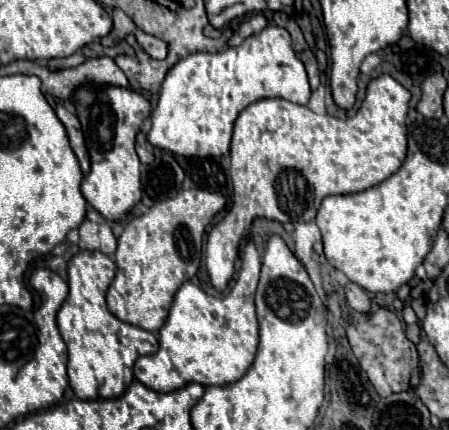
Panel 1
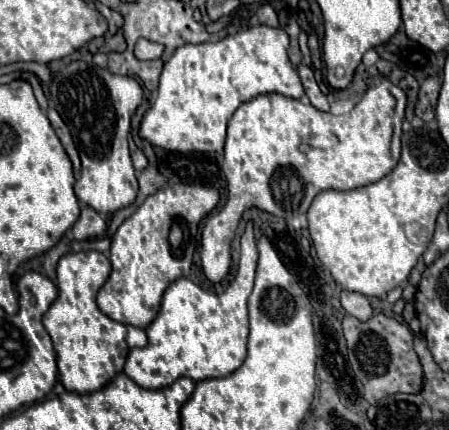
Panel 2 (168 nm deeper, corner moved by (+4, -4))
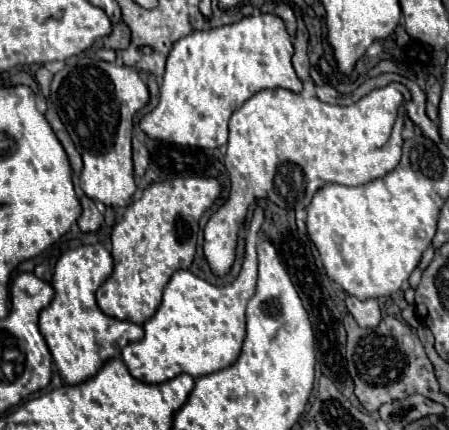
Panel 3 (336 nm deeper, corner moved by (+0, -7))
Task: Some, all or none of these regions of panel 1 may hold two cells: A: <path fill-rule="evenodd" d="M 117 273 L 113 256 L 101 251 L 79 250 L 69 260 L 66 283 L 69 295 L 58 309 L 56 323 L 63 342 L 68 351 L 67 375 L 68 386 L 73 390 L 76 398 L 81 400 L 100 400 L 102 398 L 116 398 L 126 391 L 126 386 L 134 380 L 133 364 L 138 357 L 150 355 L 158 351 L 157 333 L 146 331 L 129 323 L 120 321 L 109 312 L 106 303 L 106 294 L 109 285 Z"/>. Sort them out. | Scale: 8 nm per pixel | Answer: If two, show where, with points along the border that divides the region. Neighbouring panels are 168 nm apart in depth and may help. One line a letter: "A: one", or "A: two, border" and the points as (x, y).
A: one

